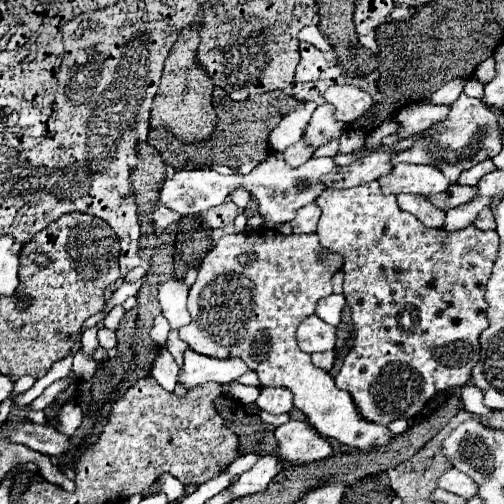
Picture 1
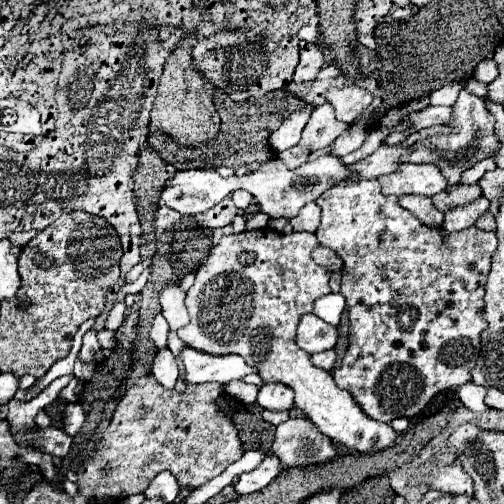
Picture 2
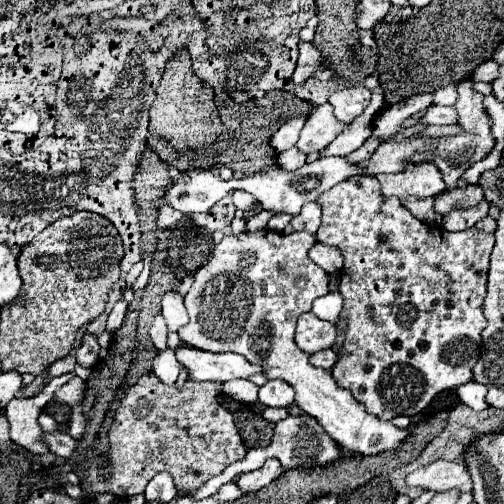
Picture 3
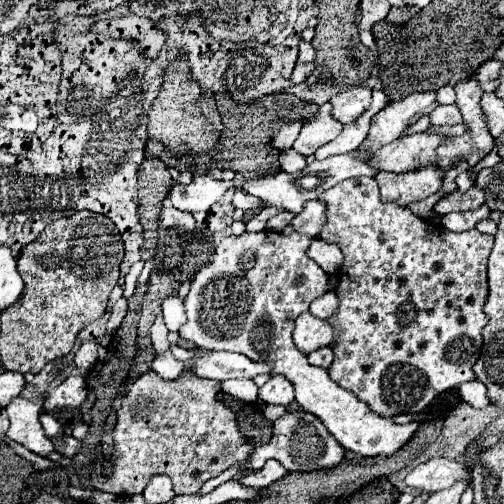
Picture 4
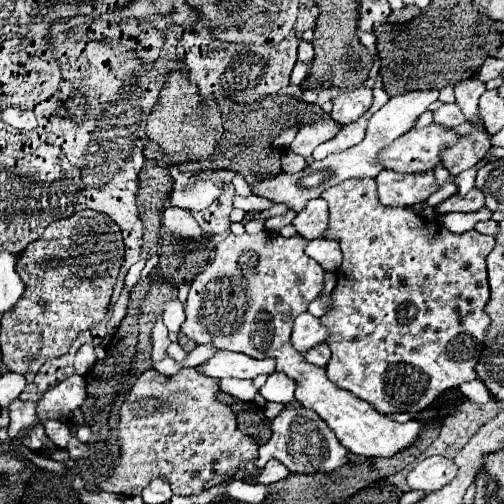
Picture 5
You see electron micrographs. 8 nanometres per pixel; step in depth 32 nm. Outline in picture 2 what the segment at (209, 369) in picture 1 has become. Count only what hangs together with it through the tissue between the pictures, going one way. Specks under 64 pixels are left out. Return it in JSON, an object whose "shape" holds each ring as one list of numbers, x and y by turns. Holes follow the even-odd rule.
{"shape":[[186,347,180,354,185,367,184,382,186,384,202,384,202,382,218,382,228,384,238,380,246,374,258,372,256,368,248,366,242,356,210,356,204,352,196,352,193,348]]}

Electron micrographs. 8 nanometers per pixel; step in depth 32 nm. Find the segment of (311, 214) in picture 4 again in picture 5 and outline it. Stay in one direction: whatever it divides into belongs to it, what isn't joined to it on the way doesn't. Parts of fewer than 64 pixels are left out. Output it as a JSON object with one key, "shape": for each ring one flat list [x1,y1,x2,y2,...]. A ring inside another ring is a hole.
{"shape":[[322,198,310,200,302,212,296,214,292,220,292,226,296,232,308,240,322,238,326,226,328,226,328,204,324,204]]}

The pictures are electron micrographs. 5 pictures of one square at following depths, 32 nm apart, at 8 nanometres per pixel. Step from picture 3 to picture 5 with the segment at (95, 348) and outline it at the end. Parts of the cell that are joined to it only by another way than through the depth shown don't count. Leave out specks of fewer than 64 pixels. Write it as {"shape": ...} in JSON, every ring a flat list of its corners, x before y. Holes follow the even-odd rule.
{"shape":[[84,344,74,356,74,368,78,374,86,374,94,366,94,362,96,362,96,354,92,344]]}

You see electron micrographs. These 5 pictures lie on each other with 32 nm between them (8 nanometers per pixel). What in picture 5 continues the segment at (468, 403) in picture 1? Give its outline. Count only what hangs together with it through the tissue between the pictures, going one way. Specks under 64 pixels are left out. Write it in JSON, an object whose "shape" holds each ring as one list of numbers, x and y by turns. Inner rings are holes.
{"shape":[[472,380,472,382,464,382,460,386,460,392,464,394,466,400,472,400,474,404,486,404,490,400,490,394,488,394,488,388,484,386,482,380]]}

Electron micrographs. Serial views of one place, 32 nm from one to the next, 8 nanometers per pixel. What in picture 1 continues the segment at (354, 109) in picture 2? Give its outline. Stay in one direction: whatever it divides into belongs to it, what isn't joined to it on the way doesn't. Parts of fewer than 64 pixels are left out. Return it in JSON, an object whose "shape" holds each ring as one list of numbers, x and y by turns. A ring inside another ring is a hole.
{"shape":[[334,84,330,86,326,92,324,92,324,98,326,102,334,104,336,112,334,112,334,118,340,120,340,122,354,122,356,118,360,118,362,114,366,114,370,110,370,106,374,104,372,102,372,96,356,86,348,86,348,84]]}

